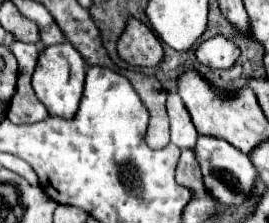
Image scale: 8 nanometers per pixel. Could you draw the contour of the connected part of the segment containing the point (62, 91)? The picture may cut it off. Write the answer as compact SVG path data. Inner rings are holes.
M65 42L49 46L41 52L33 74L33 90L51 116L73 118L83 94L83 80L85 80L85 60L69 42Z

